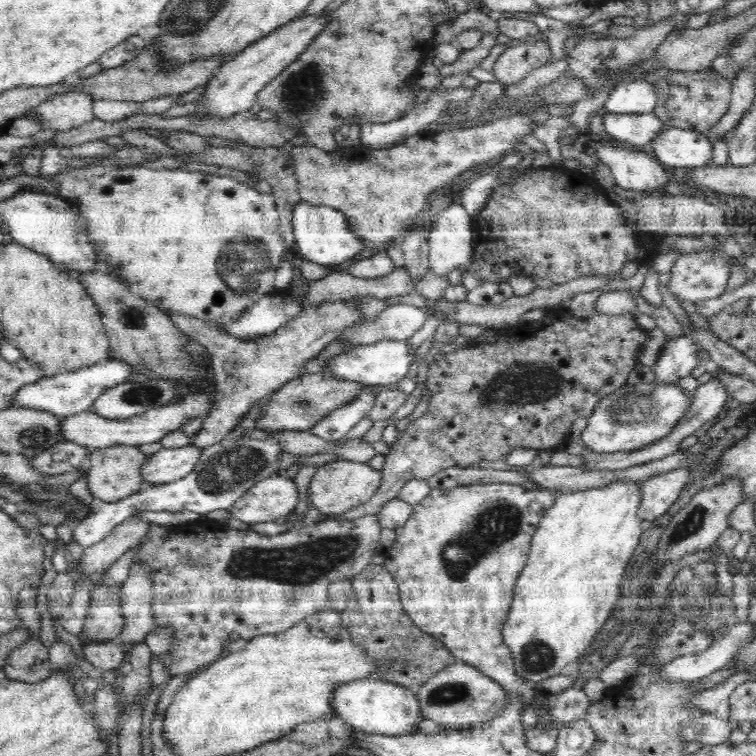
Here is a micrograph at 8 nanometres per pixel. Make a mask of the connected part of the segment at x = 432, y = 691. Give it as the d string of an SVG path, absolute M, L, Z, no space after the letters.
M462 662L443 668L427 680L415 695L424 719L452 729L463 729L490 720L500 712L507 700L505 690L493 678L475 666Z

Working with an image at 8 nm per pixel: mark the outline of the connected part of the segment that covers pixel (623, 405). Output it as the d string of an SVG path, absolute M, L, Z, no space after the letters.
M662 383L624 384L620 392L612 392L608 400L596 404L596 412L588 417L581 441L590 452L598 455L614 455L619 452L638 451L656 440L662 440L673 432L678 421L687 413L693 396L686 394L677 384L665 386Z

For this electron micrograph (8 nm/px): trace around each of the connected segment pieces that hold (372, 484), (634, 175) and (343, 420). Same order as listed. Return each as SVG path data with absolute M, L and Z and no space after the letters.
M340 458L330 461L316 469L310 483L310 500L320 514L326 516L342 515L364 502L368 502L381 483L381 472L374 470L368 463L352 462Z
M604 143L596 148L593 155L608 166L618 186L663 196L668 173L649 153Z
M366 386L358 396L348 404L342 405L335 411L326 415L319 423L315 424L310 432L319 438L328 441L339 441L348 434L362 418L364 414L374 406L378 393Z

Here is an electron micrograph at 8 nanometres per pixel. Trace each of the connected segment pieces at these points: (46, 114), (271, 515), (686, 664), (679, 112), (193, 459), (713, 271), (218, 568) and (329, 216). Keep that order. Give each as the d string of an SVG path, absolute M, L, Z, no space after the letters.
M70 89L68 93L54 96L37 107L40 124L44 129L67 131L95 118L91 94Z
M279 474L268 476L249 488L234 506L231 516L248 525L276 521L294 512L298 504L298 489L294 478Z
M734 624L727 627L727 632L716 638L716 642L706 651L696 652L692 656L679 656L665 664L659 676L664 680L682 682L682 680L699 680L724 668L736 651L753 636L755 625Z
M714 69L698 72L674 71L671 75L659 79L653 84L658 102L654 113L666 127L683 128L706 134L728 110L731 100L730 84L728 79L720 78Z
M162 448L151 454L141 466L141 475L147 484L165 485L188 476L200 460L202 448Z
M721 253L682 256L670 269L667 287L678 301L698 303L728 291L729 276L729 263Z
M377 514L362 516L356 520L319 520L304 522L302 525L298 525L295 528L291 528L286 532L278 535L264 535L252 531L250 528L246 530L234 529L226 526L225 528L210 528L204 524L202 526L204 530L200 532L194 532L192 535L186 534L186 523L184 526L176 525L160 525L157 523L151 523L146 536L137 544L137 551L135 552L135 562L144 562L148 566L148 577L152 581L153 593L151 594L151 605L155 616L155 626L162 626L162 628L172 628L176 634L172 636L172 643L169 646L168 654L164 654L160 658L160 662L164 664L164 668L174 676L180 676L180 674L192 675L194 670L198 670L200 666L206 666L206 664L212 664L222 654L222 650L225 650L225 645L229 642L228 638L232 633L240 634L240 637L245 639L251 639L256 636L269 635L279 632L284 632L292 626L297 625L301 620L304 620L307 616L313 615L320 610L324 610L325 602L328 598L328 586L330 583L338 580L351 579L354 576L363 572L370 563L370 559L375 555L376 545L380 540L380 532L382 528L377 519Z
M297 201L292 210L293 235L303 259L323 265L339 265L361 251L361 240L352 232L343 212L334 208Z

